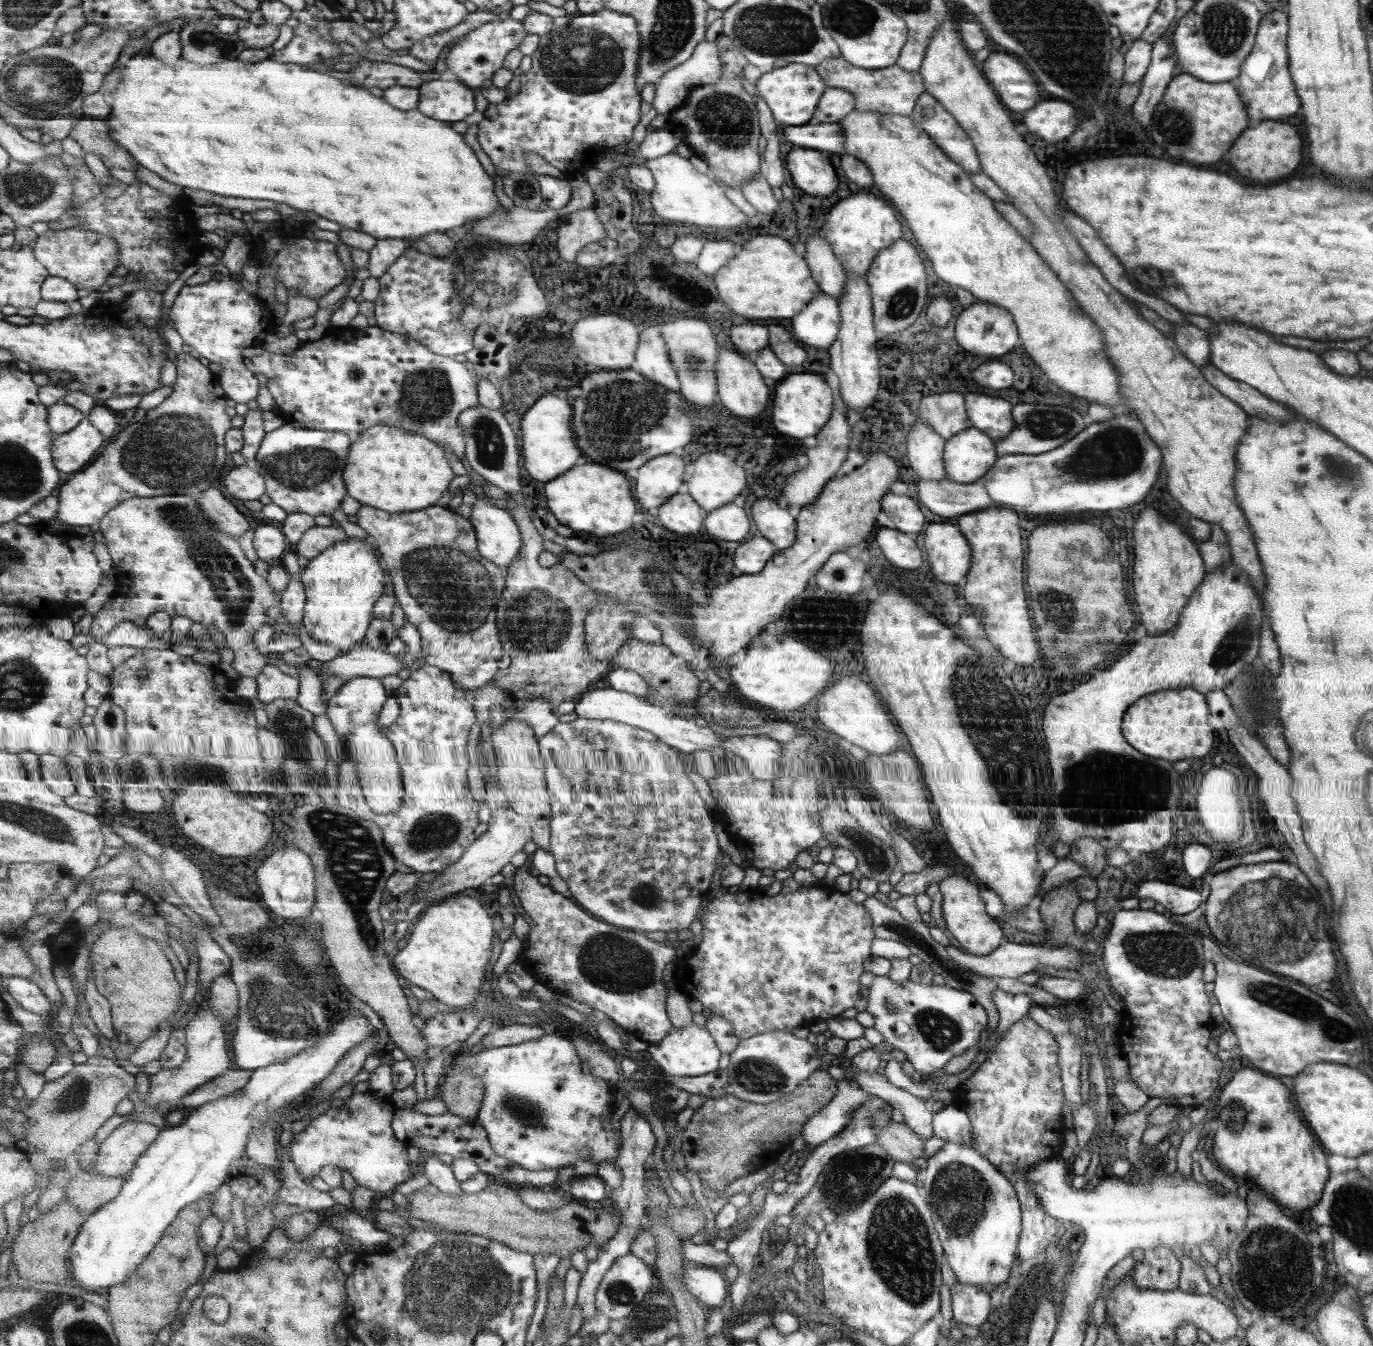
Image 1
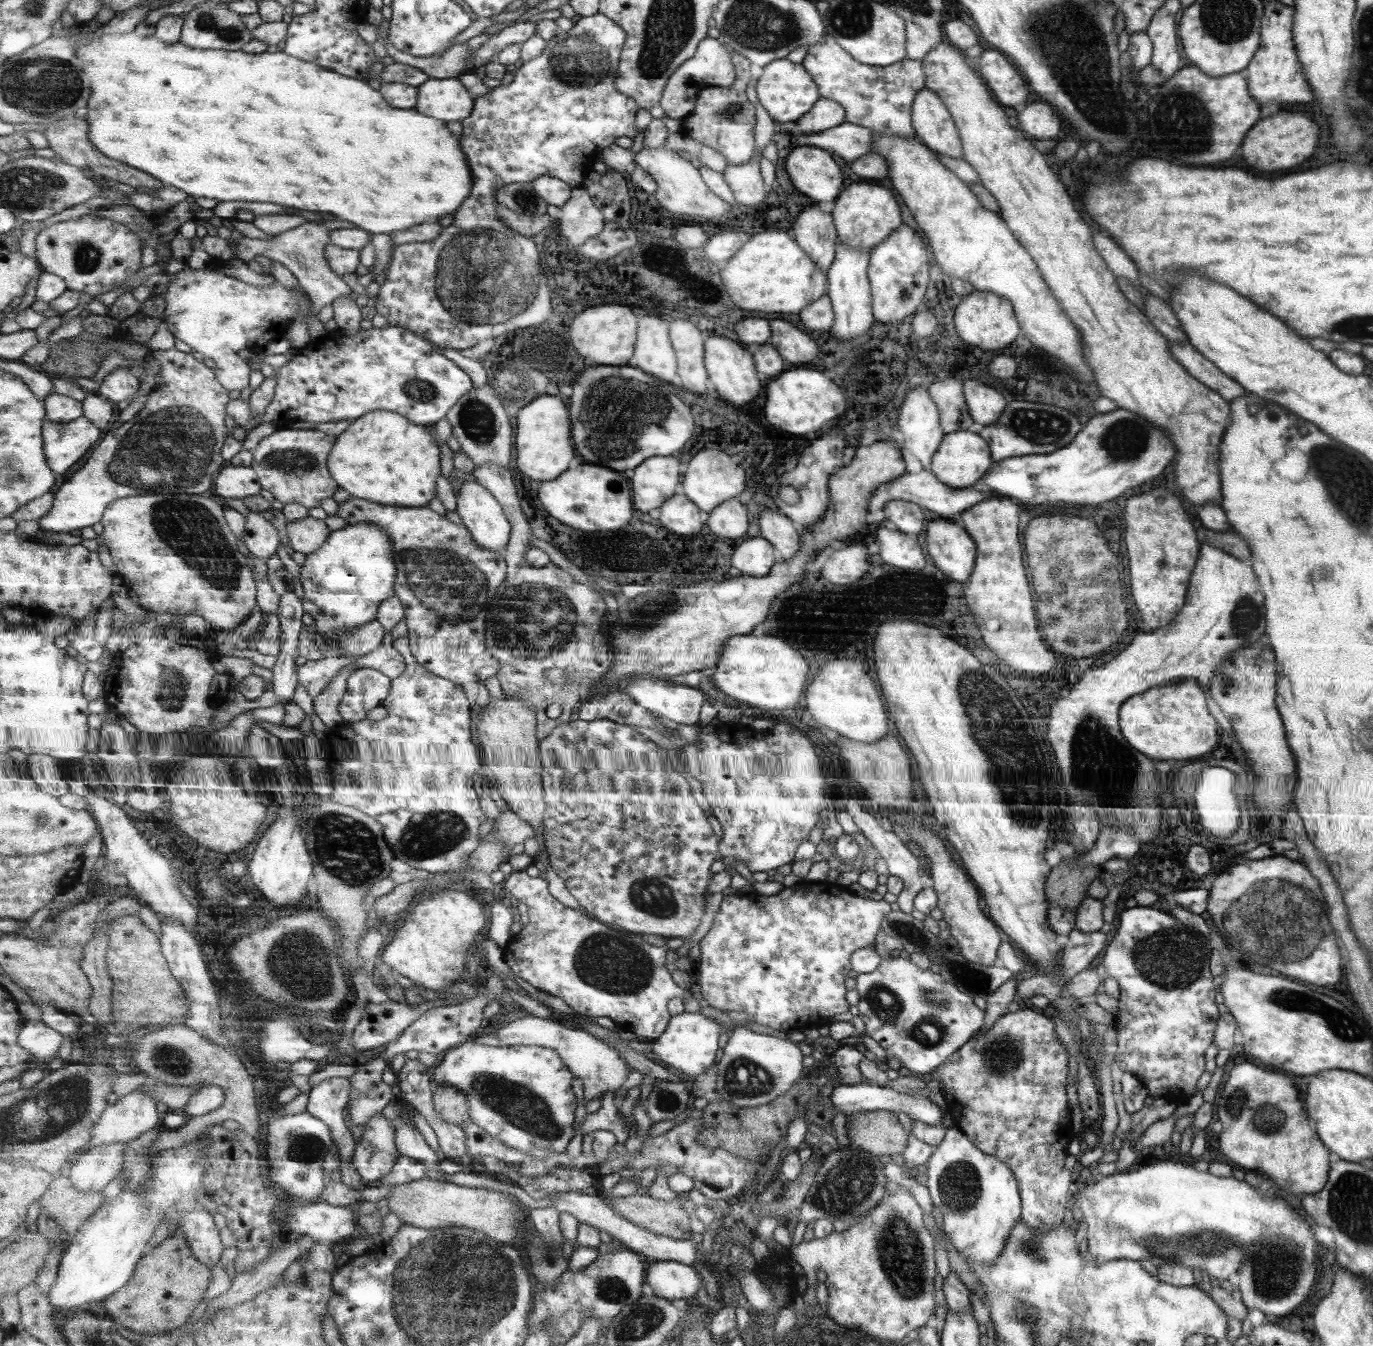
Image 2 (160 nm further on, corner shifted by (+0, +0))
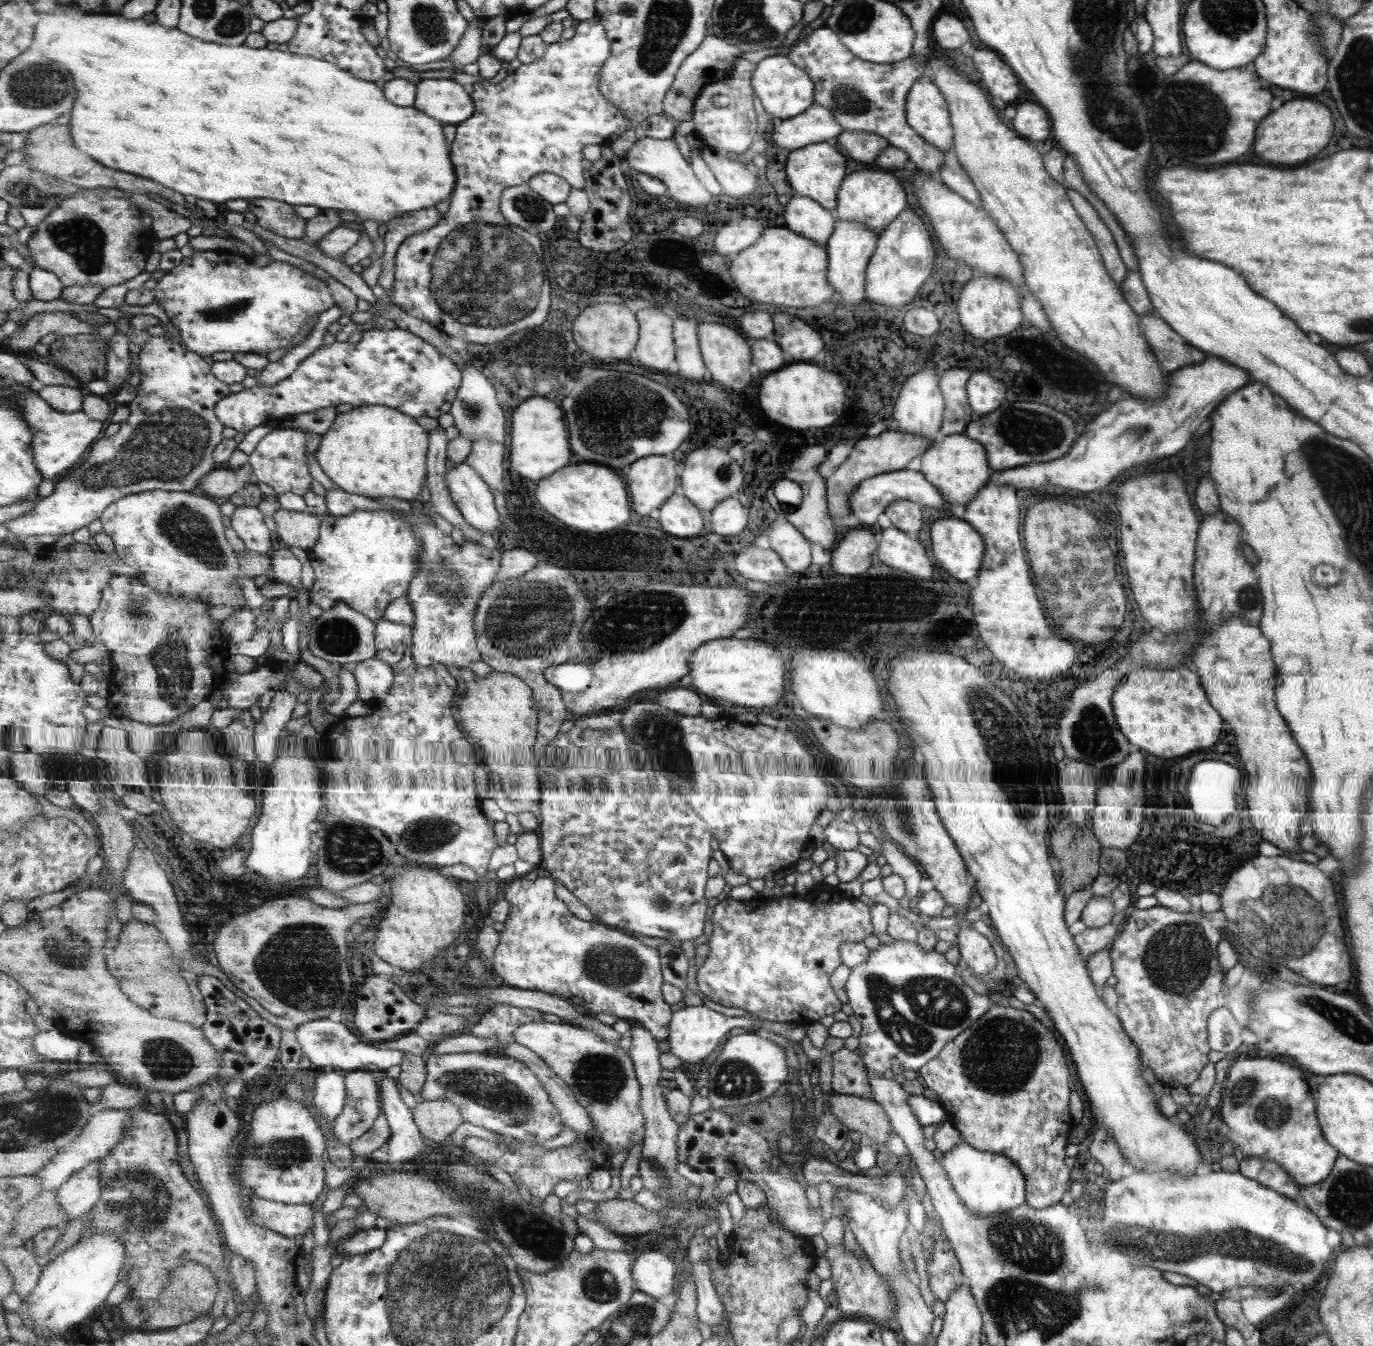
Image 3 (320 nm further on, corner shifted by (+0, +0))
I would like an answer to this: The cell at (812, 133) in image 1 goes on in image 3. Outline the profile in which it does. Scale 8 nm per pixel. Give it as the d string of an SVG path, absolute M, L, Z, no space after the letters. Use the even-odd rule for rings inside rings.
M841 130L833 141L827 141L839 145L853 160L863 164L871 163L875 157L889 144L876 134L864 130Z

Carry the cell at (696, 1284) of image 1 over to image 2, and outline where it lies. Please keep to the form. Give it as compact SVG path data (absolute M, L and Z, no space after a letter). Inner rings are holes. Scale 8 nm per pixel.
M669 1260L651 1262L647 1268L646 1282L655 1296L675 1302L679 1299L693 1302L701 1298L701 1278L691 1266Z

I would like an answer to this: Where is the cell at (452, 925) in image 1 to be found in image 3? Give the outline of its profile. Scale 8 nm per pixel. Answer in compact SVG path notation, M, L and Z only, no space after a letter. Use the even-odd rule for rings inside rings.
M415 864L404 865L395 878L390 878L391 901L384 908L380 921L377 923L374 939L374 952L390 965L398 966L402 970L411 971L423 968L427 962L435 963L439 955L459 938L461 926L465 924L465 896L459 890L457 882L449 877L439 874L438 869L417 866Z

